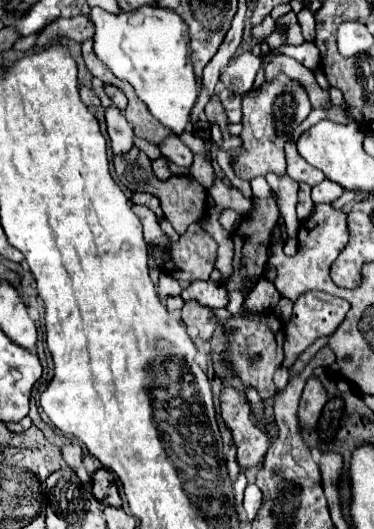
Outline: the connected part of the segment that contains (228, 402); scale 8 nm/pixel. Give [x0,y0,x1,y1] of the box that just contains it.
[220,386,268,470]

